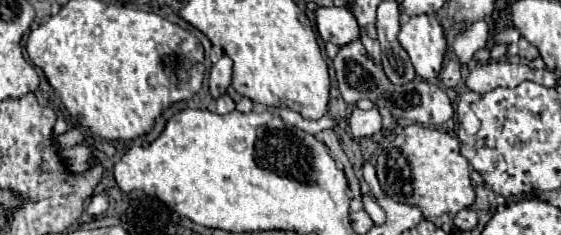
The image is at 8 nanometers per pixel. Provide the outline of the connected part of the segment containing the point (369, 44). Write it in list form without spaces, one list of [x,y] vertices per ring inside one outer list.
[[[361,30],[361,38],[359,38],[367,50],[367,54],[371,56],[371,60],[375,60],[375,64],[381,64],[381,50],[379,50],[379,42],[375,38],[369,38],[365,30]]]

